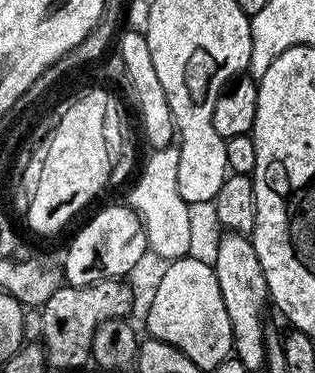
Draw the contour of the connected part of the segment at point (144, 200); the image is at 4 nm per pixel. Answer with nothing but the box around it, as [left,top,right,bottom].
[125,146,190,261]

